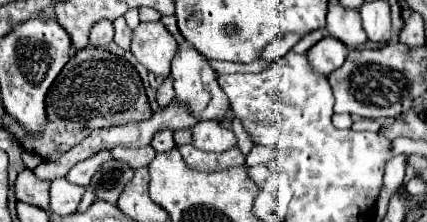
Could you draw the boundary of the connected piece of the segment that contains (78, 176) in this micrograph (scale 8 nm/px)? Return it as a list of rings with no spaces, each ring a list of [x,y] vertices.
[[[103,149],[103,151],[95,153],[93,157],[77,163],[77,165],[67,173],[67,179],[69,179],[71,183],[77,183],[77,185],[89,185],[91,177],[95,175],[95,171],[97,171],[103,163],[107,163],[107,161],[111,161],[111,159],[113,159],[113,153],[111,153],[109,149]]]

